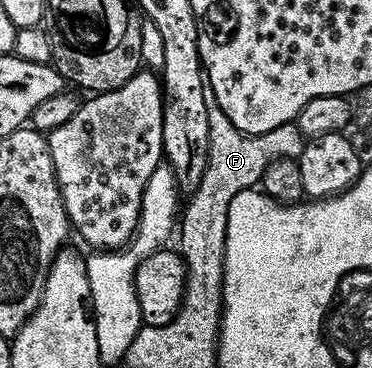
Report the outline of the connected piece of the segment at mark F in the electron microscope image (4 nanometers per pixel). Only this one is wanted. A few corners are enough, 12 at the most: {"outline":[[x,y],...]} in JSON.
{"outline":[[202,82],[209,123],[205,174],[187,222],[228,222],[239,189],[254,189],[280,156],[298,158],[296,123],[241,133]]}

